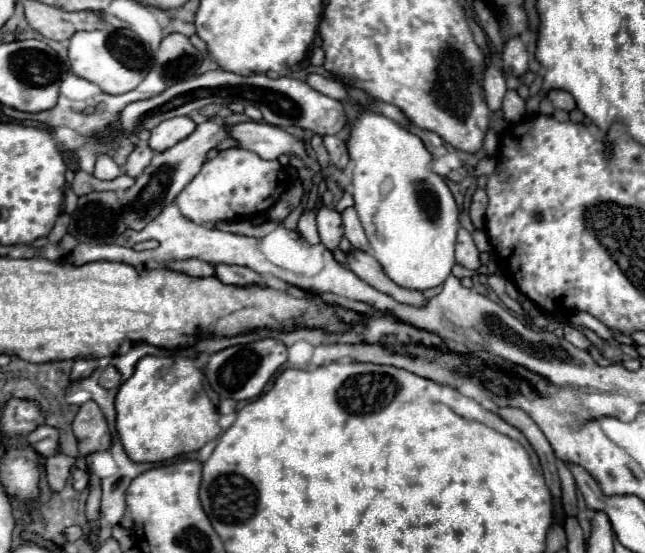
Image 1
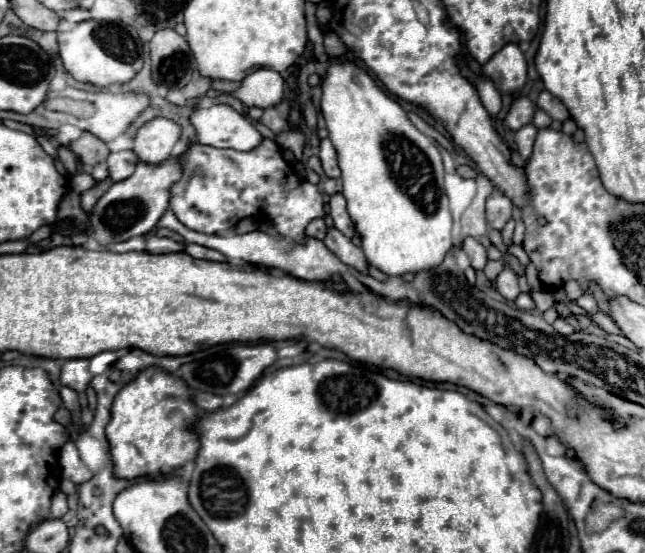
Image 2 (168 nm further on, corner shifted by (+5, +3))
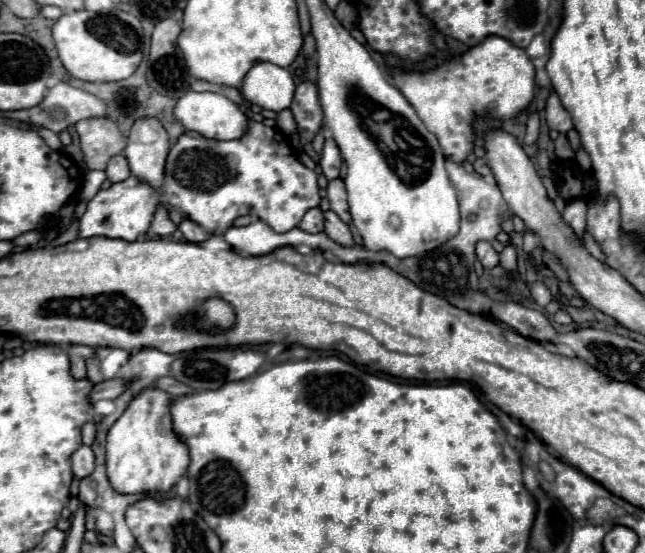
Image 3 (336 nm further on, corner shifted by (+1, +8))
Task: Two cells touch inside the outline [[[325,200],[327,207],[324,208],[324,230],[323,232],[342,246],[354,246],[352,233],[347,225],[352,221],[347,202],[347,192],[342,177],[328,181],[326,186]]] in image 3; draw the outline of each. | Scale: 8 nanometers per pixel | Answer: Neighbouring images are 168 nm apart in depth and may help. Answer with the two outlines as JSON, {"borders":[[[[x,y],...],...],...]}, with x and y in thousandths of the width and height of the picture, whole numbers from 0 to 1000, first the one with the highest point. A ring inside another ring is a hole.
{"borders":[[[[530,320],[509,327],[509,336],[504,342],[507,354],[504,365],[512,365],[512,369],[507,369],[507,376],[518,382],[527,392],[527,398],[532,398],[538,405],[543,403],[546,392],[541,382],[538,347]]],[[[502,376],[502,416],[501,420],[518,434],[522,441],[530,445],[549,445],[546,421],[541,416],[541,409],[527,392],[510,376]]]]}

